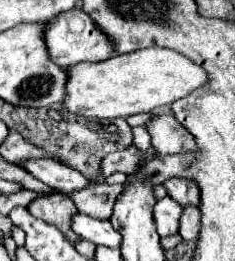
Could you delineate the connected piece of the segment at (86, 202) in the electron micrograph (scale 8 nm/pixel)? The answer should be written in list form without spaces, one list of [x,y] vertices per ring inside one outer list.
[[[129,179],[123,185],[109,185],[109,183],[95,183],[89,187],[83,187],[81,191],[71,191],[69,197],[73,199],[77,211],[95,217],[95,219],[109,219],[113,213],[113,205],[117,201],[117,195],[129,187]]]

